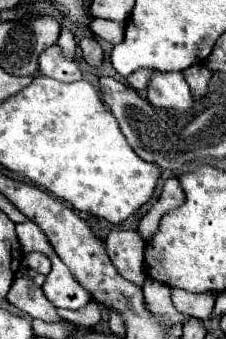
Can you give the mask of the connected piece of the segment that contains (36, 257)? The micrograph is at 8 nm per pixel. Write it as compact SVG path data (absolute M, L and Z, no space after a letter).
M31 252L31 254L27 254L27 266L41 274L49 274L51 260L43 252Z

